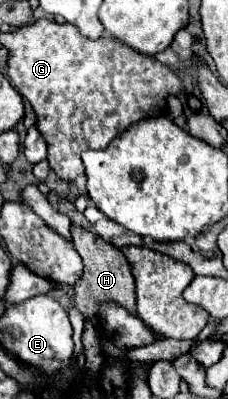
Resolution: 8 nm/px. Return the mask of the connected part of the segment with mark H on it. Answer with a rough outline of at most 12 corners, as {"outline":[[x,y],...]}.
{"outline":[[71,225],[83,277],[71,305],[93,317],[101,301],[135,313],[131,267],[113,243]]}

